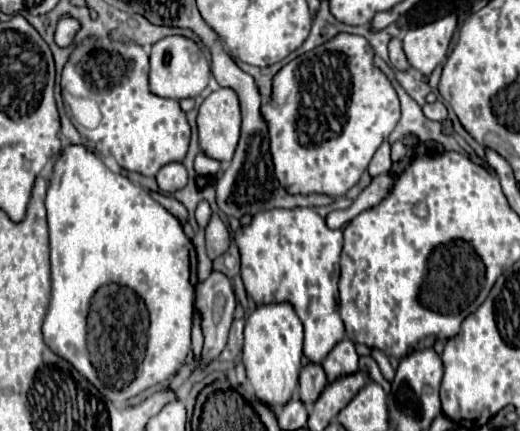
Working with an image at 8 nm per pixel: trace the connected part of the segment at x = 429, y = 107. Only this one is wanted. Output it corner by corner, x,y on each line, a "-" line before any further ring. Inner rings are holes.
433,102
433,104
425,104
423,106
423,114
429,118
429,120
437,120
437,122
443,122
447,118
447,108
443,102

